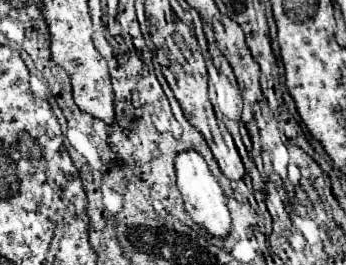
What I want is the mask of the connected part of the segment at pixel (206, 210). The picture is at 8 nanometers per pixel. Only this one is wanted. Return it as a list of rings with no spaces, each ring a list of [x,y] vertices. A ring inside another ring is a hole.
[[[185,150],[185,152],[177,154],[175,172],[177,172],[177,188],[179,188],[181,196],[185,198],[185,210],[193,218],[193,222],[203,226],[213,236],[225,238],[229,234],[229,226],[231,226],[229,210],[225,206],[225,194],[223,194],[219,182],[215,180],[215,176],[211,174],[203,156],[197,154],[197,150]]]

